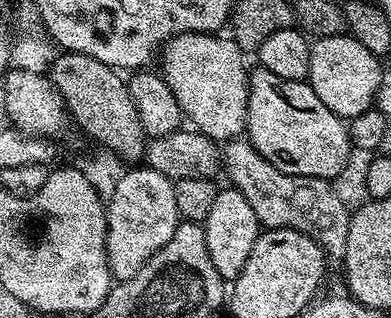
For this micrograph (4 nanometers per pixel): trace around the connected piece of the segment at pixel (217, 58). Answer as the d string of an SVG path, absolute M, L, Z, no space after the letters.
M182 33L165 43L162 48L160 70L170 90L174 92L180 110L195 129L212 141L233 141L247 129L250 72L244 58L244 51L230 36L215 33Z

